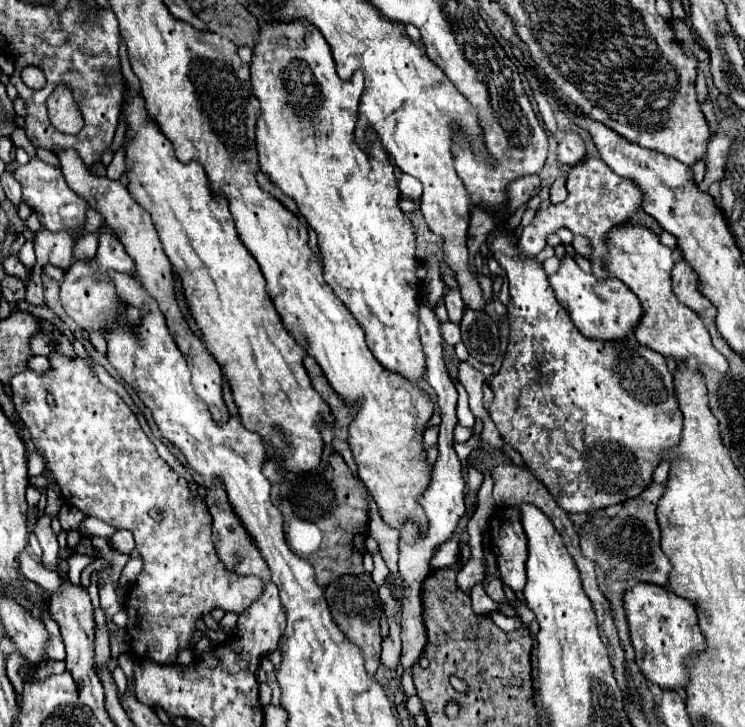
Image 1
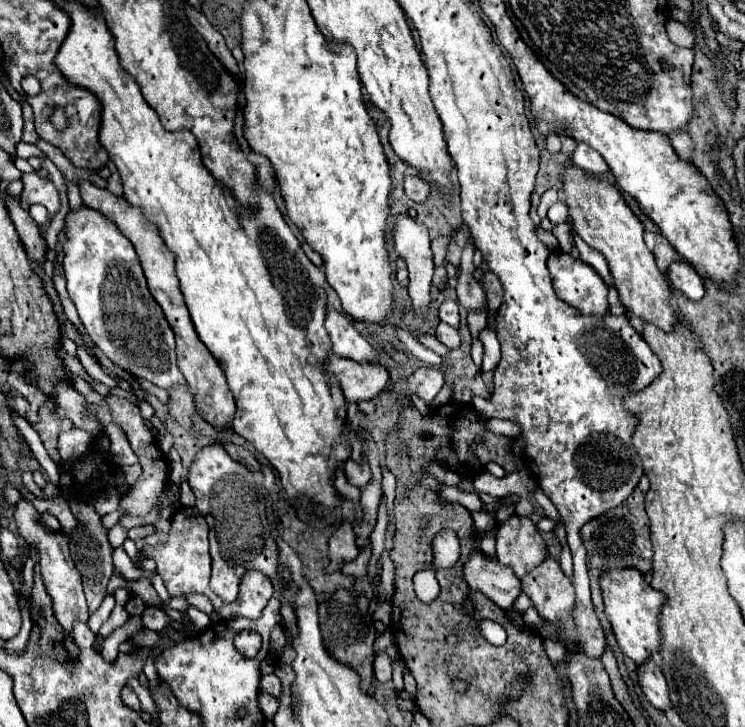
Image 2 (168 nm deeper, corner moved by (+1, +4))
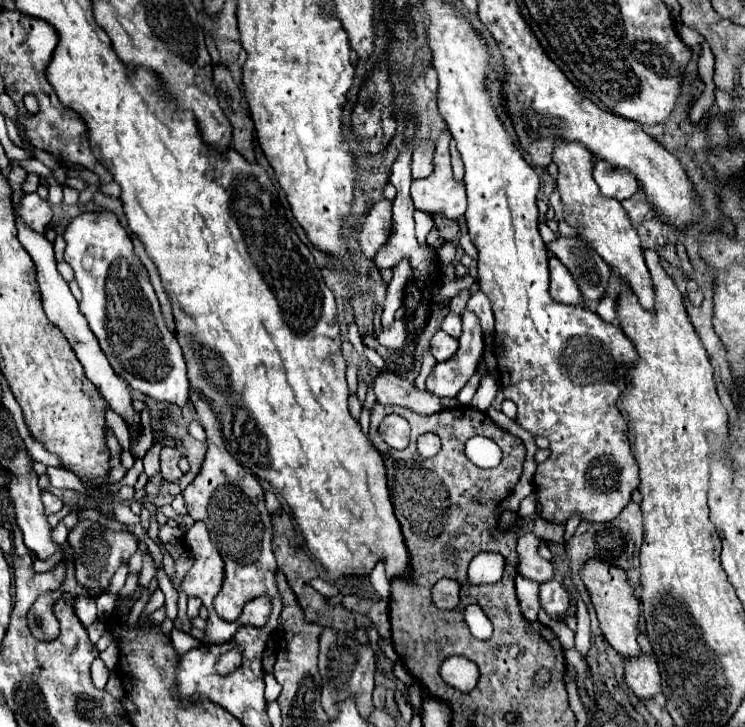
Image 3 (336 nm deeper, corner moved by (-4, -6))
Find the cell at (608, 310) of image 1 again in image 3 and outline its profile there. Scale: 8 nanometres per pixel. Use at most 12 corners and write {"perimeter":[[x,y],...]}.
{"perimeter":[[549,256],[549,294],[561,304],[583,304],[571,274]]}

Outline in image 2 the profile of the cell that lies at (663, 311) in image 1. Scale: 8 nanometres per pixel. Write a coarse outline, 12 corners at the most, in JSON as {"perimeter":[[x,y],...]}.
{"perimeter":[[564,170],[574,232],[604,254],[622,306],[672,332],[670,286],[608,182]]}

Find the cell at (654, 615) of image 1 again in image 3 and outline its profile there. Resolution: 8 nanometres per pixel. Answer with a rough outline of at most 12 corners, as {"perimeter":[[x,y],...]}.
{"perimeter":[[585,562],[587,586],[605,640],[637,656],[639,600],[621,568]]}

